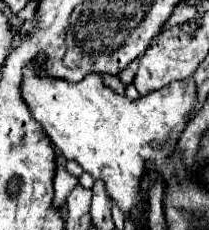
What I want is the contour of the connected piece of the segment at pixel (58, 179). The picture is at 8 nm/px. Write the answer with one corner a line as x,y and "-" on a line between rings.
57,157
57,171
55,171
55,199
53,199
53,207
57,211
65,209
67,203
67,195
73,191
73,187
79,183
79,179
75,175
71,175
67,171
67,167
59,167
59,161
63,163
63,157

